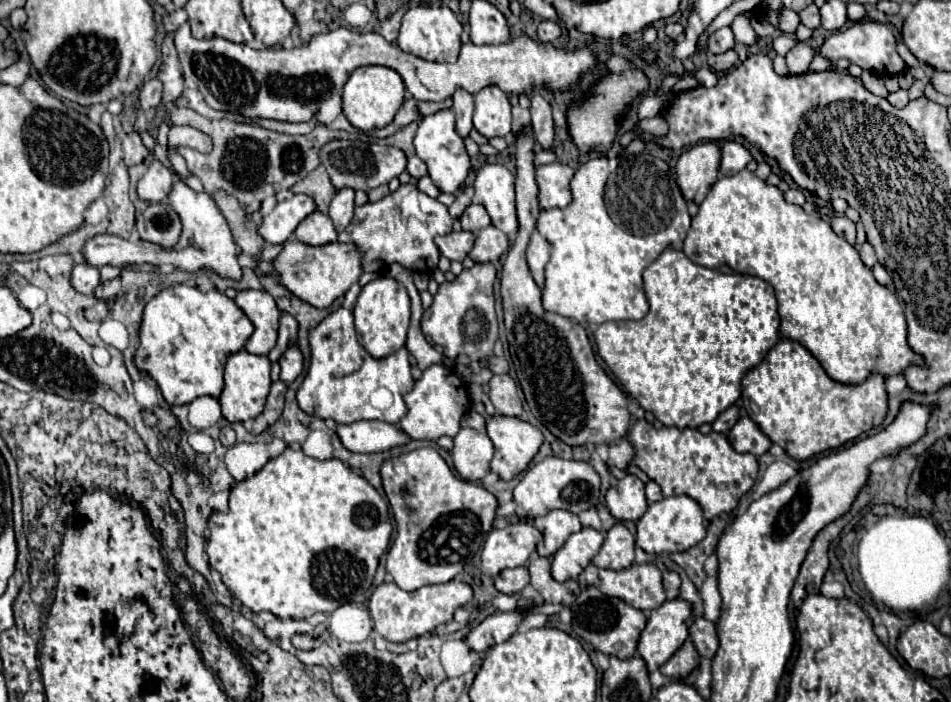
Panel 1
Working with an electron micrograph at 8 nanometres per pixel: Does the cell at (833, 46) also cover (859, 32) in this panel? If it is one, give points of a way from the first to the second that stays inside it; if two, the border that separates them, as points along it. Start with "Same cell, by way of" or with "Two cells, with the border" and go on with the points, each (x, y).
Same cell, by way of (846, 40)

